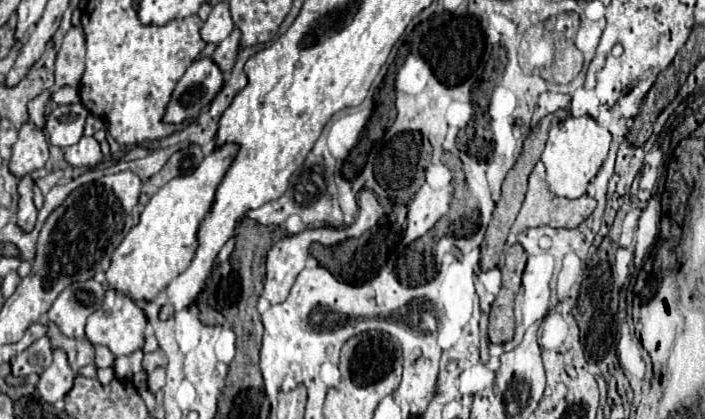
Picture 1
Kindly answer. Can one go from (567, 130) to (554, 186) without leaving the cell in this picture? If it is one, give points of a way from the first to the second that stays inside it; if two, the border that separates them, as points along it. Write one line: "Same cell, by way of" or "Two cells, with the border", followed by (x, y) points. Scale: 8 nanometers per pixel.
Same cell, by way of (573, 158)

